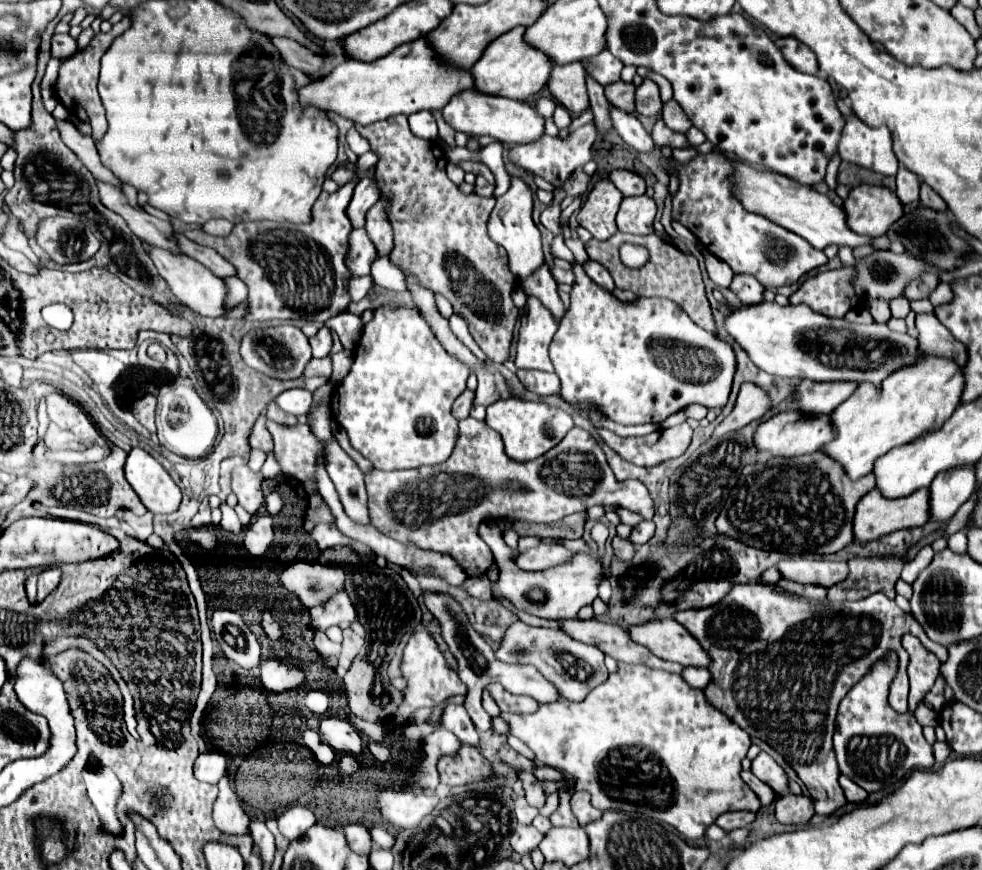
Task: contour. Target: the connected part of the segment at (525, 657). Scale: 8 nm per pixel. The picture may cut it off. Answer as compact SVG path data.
M521 620L513 622L507 628L495 656L507 664L535 666L551 684L557 686L559 696L563 700L575 700L575 702L583 700L587 696L587 692L591 692L591 688L603 684L603 680L607 680L607 676L609 676L605 662L603 662L605 654L599 652L599 648L595 648L591 644L581 644L559 630L535 628L535 626L523 624Z

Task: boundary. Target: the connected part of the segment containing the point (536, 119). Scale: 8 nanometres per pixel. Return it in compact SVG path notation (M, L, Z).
M475 88L451 96L451 100L441 112L443 112L443 120L451 128L455 128L457 132L465 132L469 136L489 134L501 140L503 144L529 144L543 136L545 120L537 114L537 110L529 108L519 100L511 100L503 96L485 96L483 92L475 92Z

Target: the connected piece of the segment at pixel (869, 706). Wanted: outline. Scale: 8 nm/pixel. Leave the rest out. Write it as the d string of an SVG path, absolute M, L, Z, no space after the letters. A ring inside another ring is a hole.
M889 652L883 660L875 662L871 666L871 672L867 672L867 676L863 676L847 692L847 696L841 700L839 712L837 712L833 748L835 748L839 770L841 770L841 774L849 776L855 784L863 786L867 792L877 792L877 790L881 790L881 788L885 788L889 784L895 784L895 782L903 780L913 770L929 770L935 764L931 744L923 738L923 728L919 726L915 716L909 714L909 712L899 714L887 702L889 684L895 678L895 672L897 672L897 656L895 656L895 652Z

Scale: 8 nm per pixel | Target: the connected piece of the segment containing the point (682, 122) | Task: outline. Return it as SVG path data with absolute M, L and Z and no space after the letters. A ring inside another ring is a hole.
M669 100L663 104L661 116L663 116L663 122L675 132L685 134L691 128L691 120L687 120L687 114L683 112L683 108L679 108L679 104L675 100Z

